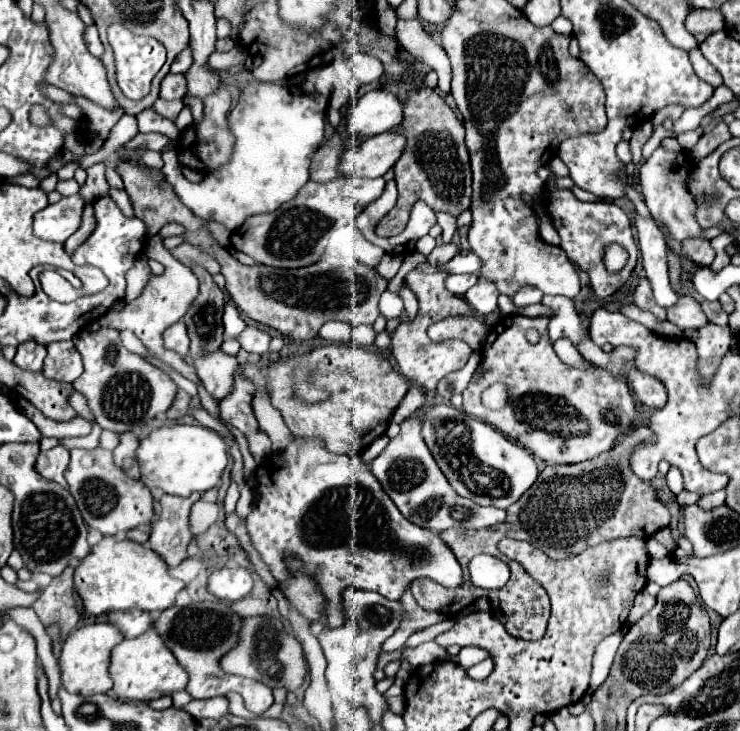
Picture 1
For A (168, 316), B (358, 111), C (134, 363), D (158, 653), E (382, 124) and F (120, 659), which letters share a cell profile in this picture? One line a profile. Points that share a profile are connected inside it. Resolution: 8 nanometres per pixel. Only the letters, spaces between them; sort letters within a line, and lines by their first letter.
A
B E
C
D F

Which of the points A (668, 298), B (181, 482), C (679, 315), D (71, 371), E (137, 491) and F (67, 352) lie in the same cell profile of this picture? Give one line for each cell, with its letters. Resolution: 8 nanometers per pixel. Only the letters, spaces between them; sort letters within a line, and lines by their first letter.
A
B
C
D F
E

